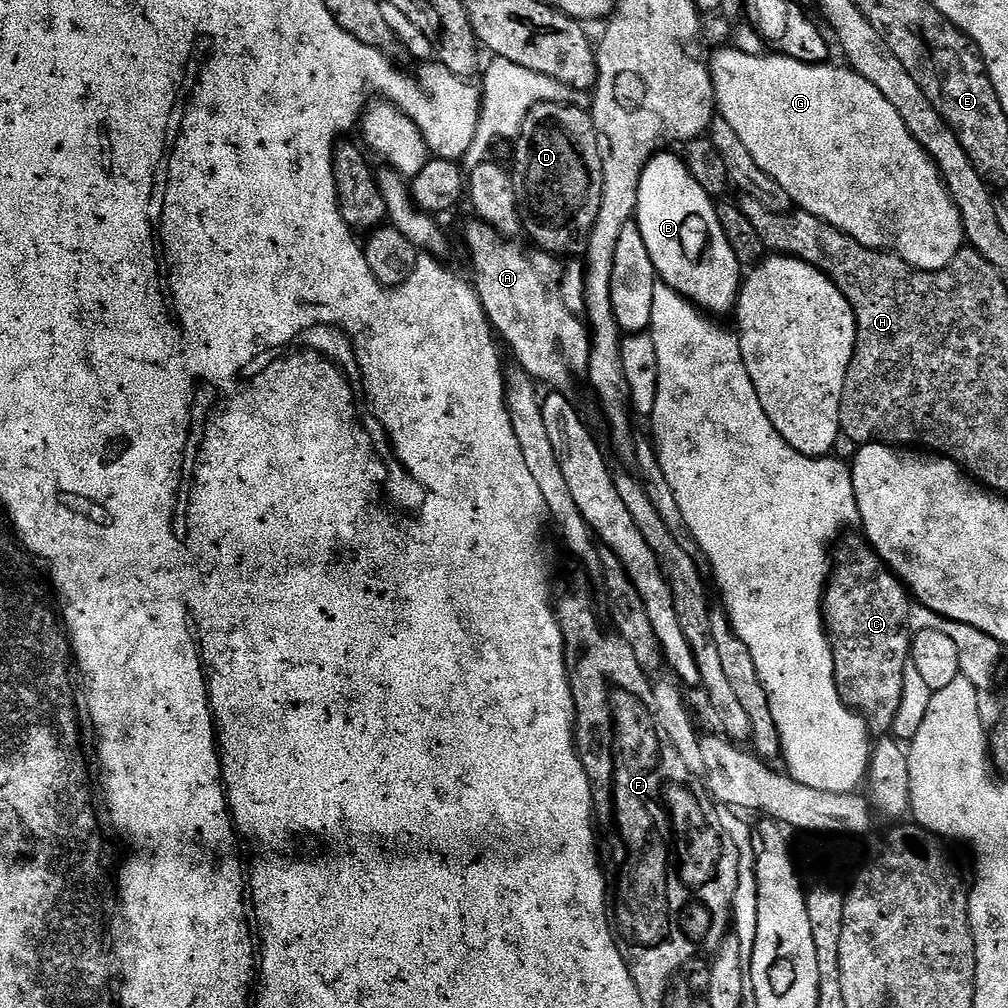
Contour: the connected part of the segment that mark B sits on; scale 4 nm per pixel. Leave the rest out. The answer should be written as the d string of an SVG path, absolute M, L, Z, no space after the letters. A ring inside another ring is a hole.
M672 150L657 152L642 174L634 222L642 230L646 250L650 250L650 262L654 262L656 275L663 283L675 289L685 299L691 300L705 313L731 313L736 306L736 297L740 294L742 266L738 258L734 258L734 250L730 250L726 234L722 234L722 222L718 222L713 197L708 196L706 190L702 190L702 186L698 186L683 159L677 153L675 156L668 151Z

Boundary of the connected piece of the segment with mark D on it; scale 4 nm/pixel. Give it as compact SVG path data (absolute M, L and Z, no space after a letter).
M546 101L544 104L536 105L530 110L522 122L520 135L514 140L514 159L516 168L511 169L512 181L516 187L516 197L520 203L520 219L523 231L537 245L537 249L553 254L560 252L572 252L568 254L580 254L588 247L588 239L594 230L594 222L598 218L598 206L602 206L602 154L598 150L598 134L594 130L591 111L587 107L580 107L576 104L559 104L554 101Z

